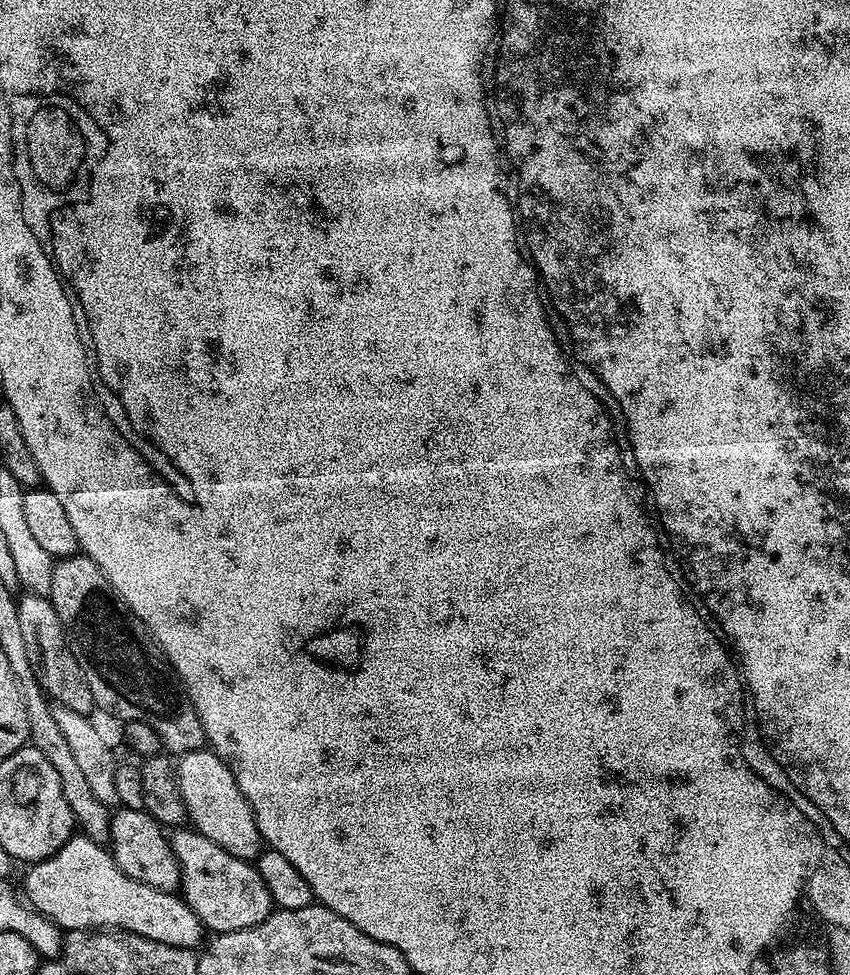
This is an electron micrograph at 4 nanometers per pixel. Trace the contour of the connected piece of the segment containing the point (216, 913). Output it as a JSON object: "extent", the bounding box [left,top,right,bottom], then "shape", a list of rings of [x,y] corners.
{"extent":[171,826,274,933],"shape":[[[184,826],[171,833],[172,849],[180,860],[180,888],[184,901],[198,914],[209,933],[237,932],[258,926],[274,910],[270,890],[262,882],[255,863],[234,858],[218,842],[210,842],[201,832]]]}

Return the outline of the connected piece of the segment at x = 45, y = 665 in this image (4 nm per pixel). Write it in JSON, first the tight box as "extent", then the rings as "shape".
{"extent":[18,595,96,713],"shape":[[[21,595],[18,600],[18,623],[26,645],[26,658],[30,658],[30,666],[36,671],[36,681],[44,695],[53,705],[66,710],[91,713],[96,708],[96,699],[94,694],[90,694],[86,674],[82,674],[82,666],[78,666],[78,658],[74,658],[72,648],[68,645],[68,635],[62,626],[62,618],[58,618],[47,595]]]}

